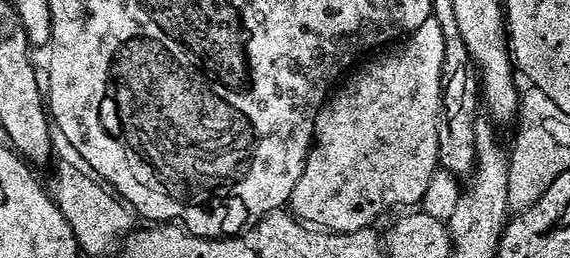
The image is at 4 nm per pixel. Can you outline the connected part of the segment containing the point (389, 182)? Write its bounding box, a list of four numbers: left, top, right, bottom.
[288,17,448,233]

